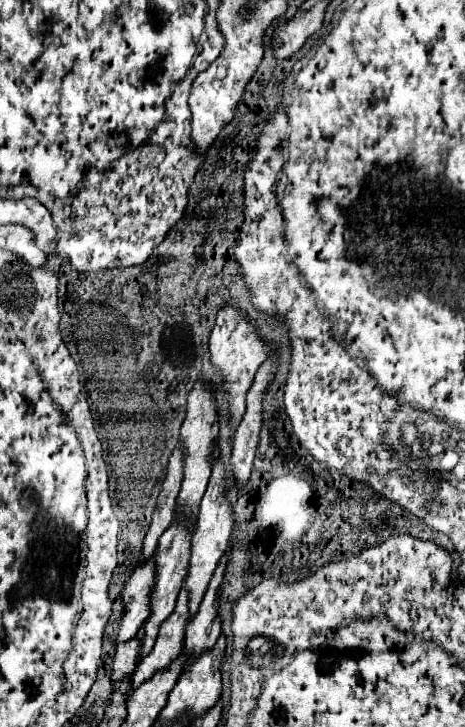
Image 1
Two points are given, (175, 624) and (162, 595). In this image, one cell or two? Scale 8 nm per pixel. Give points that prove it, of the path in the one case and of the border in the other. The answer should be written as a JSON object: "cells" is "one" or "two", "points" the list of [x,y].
{"cells":"two","points":[[138,661],[143,660],[145,656],[151,653],[161,624],[173,613],[178,595],[182,589]]}

